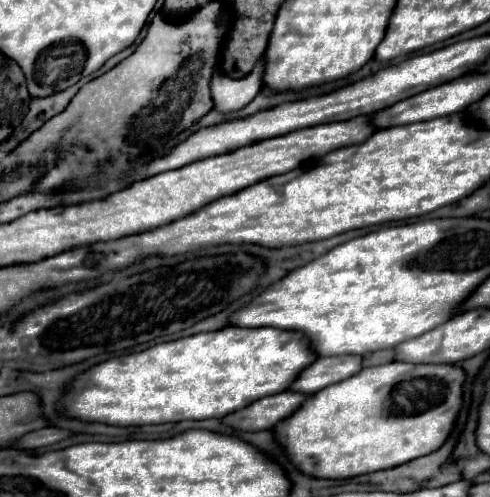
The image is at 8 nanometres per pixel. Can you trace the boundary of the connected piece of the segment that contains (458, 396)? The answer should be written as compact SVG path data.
M392 361L378 367L366 367L360 373L324 387L304 401L304 407L276 425L276 437L284 443L290 461L306 475L324 479L346 479L362 473L372 473L380 469L390 469L412 461L416 457L428 455L440 449L462 409L462 387L466 381L466 371L452 363L404 363Z

